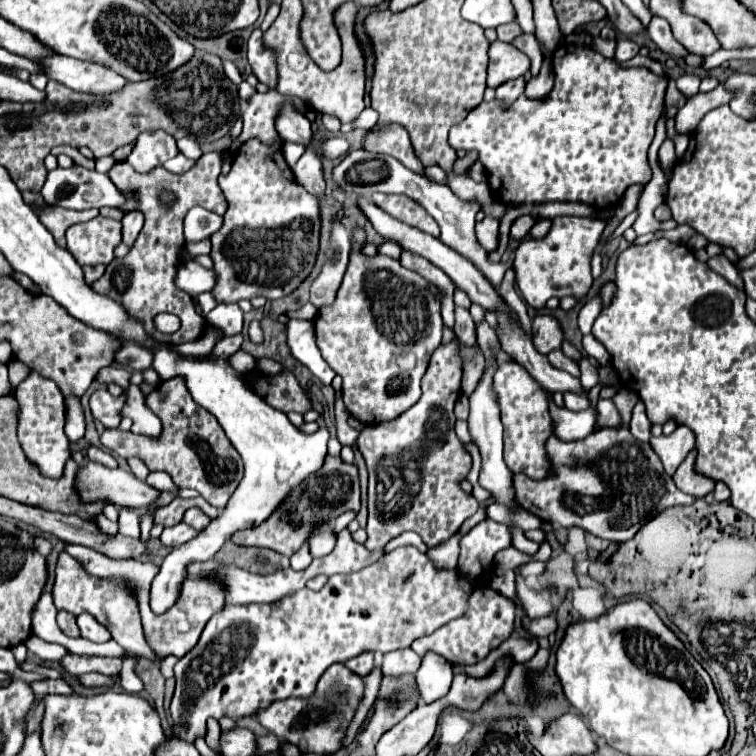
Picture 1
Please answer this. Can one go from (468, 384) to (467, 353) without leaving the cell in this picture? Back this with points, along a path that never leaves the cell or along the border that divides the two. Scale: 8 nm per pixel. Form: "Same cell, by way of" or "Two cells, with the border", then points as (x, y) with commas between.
Same cell, by way of (471, 369)

